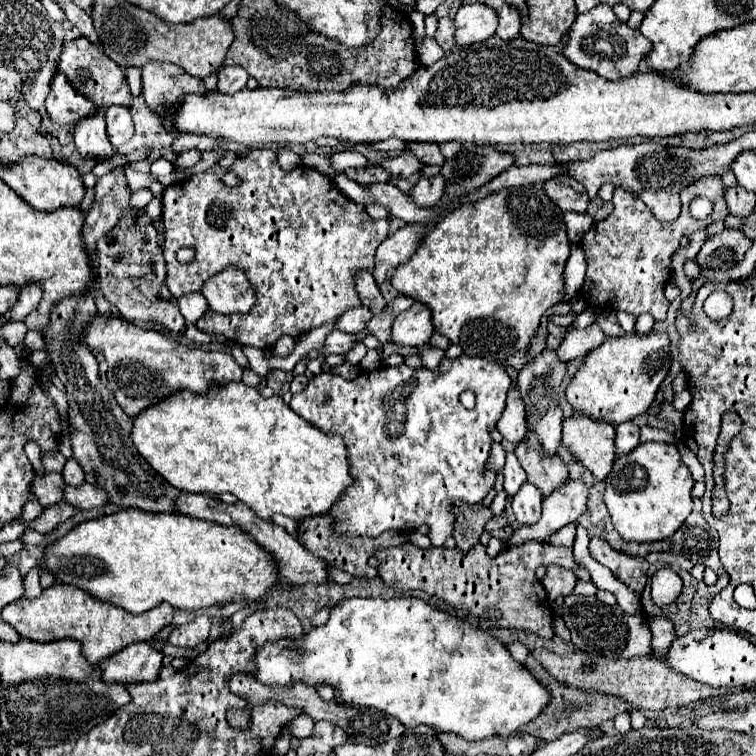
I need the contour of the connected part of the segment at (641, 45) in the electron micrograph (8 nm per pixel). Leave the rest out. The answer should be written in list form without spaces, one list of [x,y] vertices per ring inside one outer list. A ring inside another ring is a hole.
[[[600,5],[576,17],[574,25],[570,27],[568,41],[560,53],[580,69],[594,71],[604,79],[618,79],[634,73],[650,49],[652,45],[648,39],[644,39],[644,35],[640,35],[638,29],[630,29],[626,23],[622,23],[610,5]]]

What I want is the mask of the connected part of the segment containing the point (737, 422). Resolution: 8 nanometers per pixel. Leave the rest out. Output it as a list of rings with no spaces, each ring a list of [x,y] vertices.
[[[726,411],[722,415],[722,429],[720,429],[720,437],[718,437],[718,445],[716,445],[716,451],[714,451],[714,461],[724,461],[722,455],[730,443],[730,439],[740,431],[742,427],[742,419],[738,417],[738,413],[734,411]]]

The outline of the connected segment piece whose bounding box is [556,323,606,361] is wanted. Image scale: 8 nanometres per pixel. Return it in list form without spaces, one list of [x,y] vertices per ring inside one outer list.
[[[594,323],[588,329],[570,329],[568,335],[562,339],[560,347],[556,349],[556,355],[560,361],[584,357],[588,351],[596,349],[604,339],[606,337],[604,337],[602,329],[598,327],[598,323]]]

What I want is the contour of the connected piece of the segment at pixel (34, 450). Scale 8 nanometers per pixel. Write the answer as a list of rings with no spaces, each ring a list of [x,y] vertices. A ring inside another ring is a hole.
[[[28,441],[26,445],[24,445],[24,451],[26,451],[26,455],[28,455],[28,459],[30,459],[30,463],[34,465],[34,469],[36,469],[36,473],[44,473],[44,469],[42,469],[42,463],[40,463],[40,447],[38,447],[38,443],[36,441]]]

